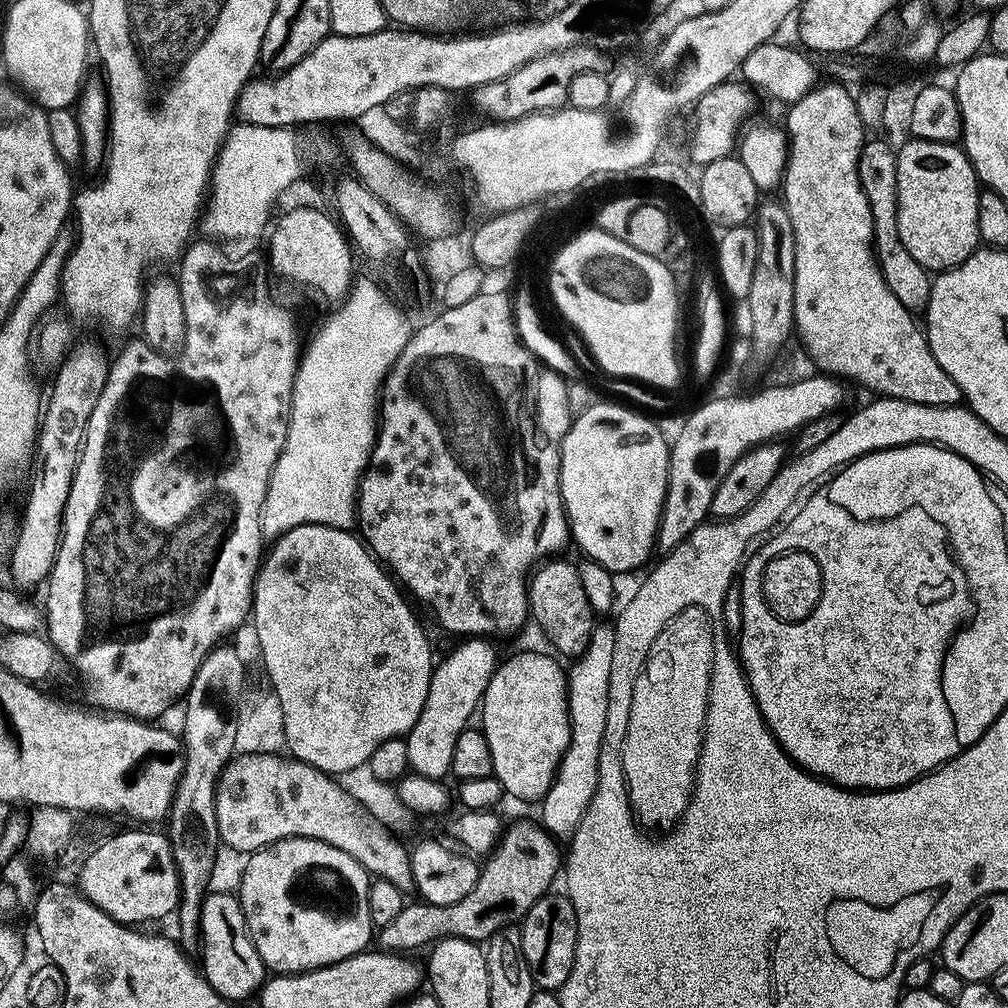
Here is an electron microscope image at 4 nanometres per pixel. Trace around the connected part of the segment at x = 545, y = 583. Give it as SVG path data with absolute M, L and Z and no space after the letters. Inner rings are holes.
M556 558L537 567L528 585L528 606L534 624L536 620L545 638L561 652L561 657L583 656L592 642L592 632L597 626L598 616L586 598L580 570L575 563L567 564L564 558Z

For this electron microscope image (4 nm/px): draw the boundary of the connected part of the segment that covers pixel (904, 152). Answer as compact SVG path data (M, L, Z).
M914 138L899 148L897 162L902 244L919 265L933 274L964 264L982 244L978 229L982 185L967 151L956 144Z

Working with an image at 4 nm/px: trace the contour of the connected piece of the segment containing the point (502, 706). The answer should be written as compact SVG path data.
M524 652L513 660L499 665L492 681L484 691L482 716L484 712L484 737L490 742L490 754L494 754L496 779L502 782L505 793L516 800L532 804L538 798L548 795L560 763L572 744L572 719L568 713L568 676L560 669L559 659L551 660L540 652Z

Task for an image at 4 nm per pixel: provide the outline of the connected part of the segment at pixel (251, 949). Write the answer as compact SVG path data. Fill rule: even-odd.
M220 892L217 896L207 897L201 910L200 939L204 956L202 975L222 999L239 1002L250 999L252 995L255 997L261 991L270 972L259 956L239 895Z

